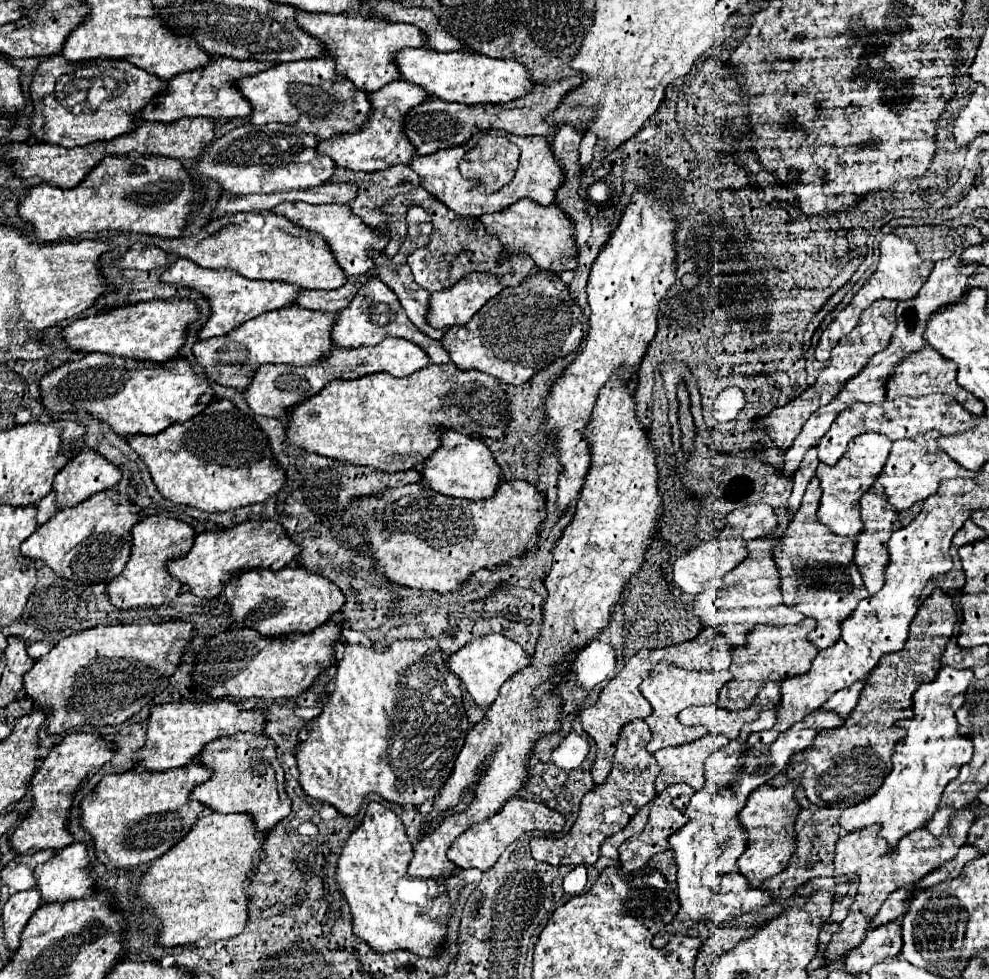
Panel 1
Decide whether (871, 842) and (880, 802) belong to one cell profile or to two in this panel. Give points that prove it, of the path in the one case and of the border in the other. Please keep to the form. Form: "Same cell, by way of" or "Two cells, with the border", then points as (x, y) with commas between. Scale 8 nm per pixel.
Two cells, with the border (845, 836), (850, 832), (857, 832), (868, 826), (879, 825), (879, 835), (887, 842), (887, 853), (893, 852), (900, 843), (900, 840)

